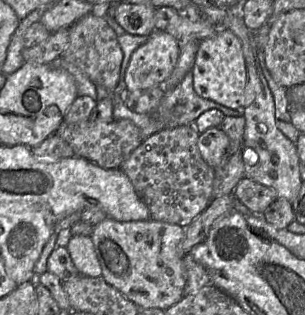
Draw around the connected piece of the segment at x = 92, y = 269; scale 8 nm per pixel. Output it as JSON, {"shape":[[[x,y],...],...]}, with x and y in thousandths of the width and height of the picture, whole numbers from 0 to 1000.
{"shape":[[[236,746],[216,784],[266,873],[289,879],[325,879],[334,873],[302,749]]]}

